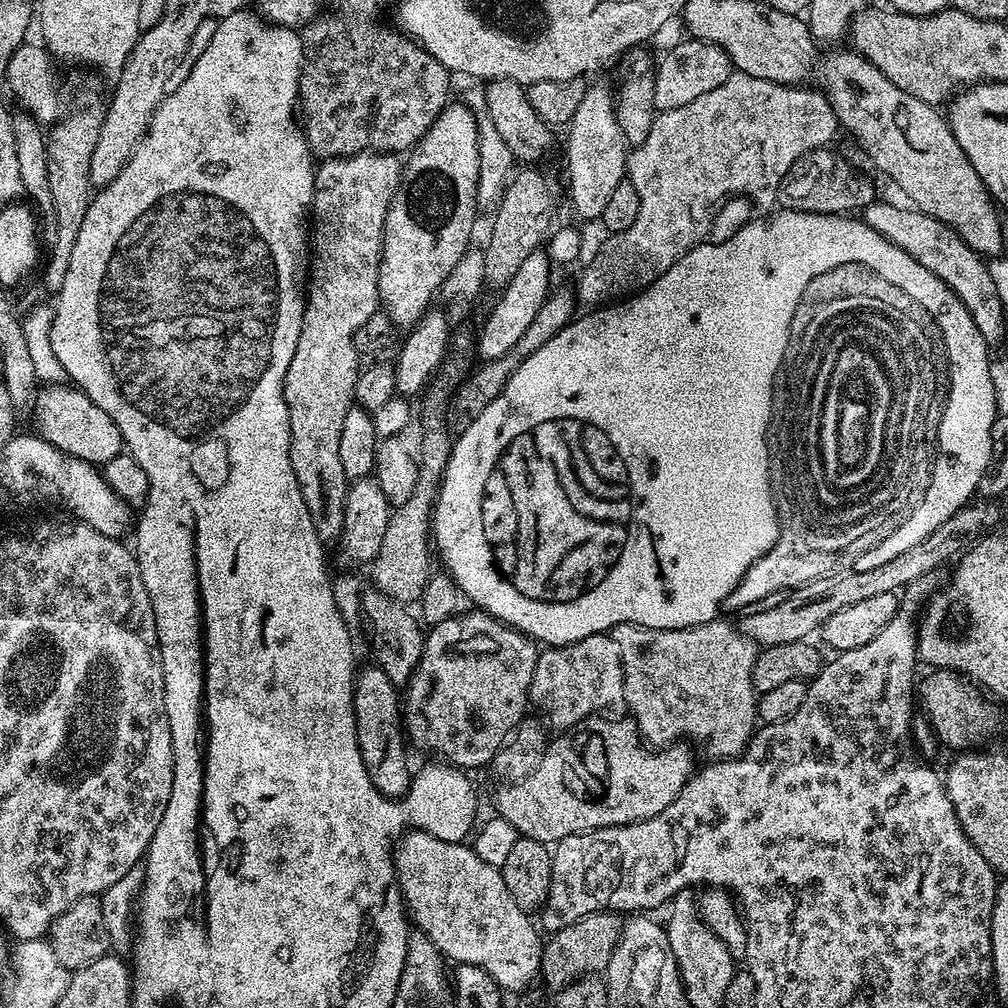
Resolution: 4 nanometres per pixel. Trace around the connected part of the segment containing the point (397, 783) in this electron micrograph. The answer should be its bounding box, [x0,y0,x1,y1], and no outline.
[352,666,410,798]

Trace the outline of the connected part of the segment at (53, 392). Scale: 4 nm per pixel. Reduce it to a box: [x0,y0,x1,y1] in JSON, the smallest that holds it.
[30,382,126,466]

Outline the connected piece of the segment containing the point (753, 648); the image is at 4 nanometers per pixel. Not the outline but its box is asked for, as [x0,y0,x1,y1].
[610,618,758,760]

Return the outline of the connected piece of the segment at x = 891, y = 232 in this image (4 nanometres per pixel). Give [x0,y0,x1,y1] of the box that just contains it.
[862,202,1006,346]

